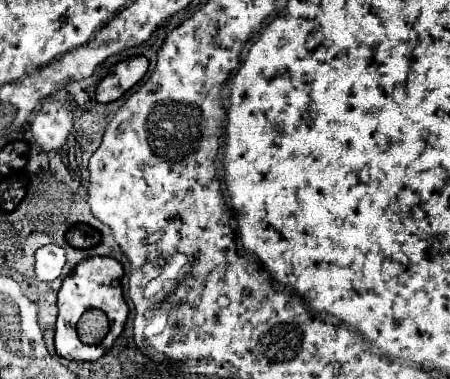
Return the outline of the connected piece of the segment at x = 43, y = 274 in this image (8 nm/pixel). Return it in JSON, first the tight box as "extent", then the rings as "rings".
{"extent":[36,245,66,281],"rings":[[[44,245],[36,251],[36,277],[40,281],[54,281],[60,277],[66,263],[66,253],[60,245]]]}

